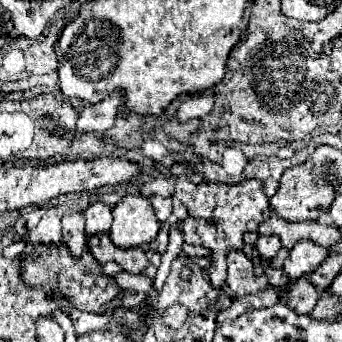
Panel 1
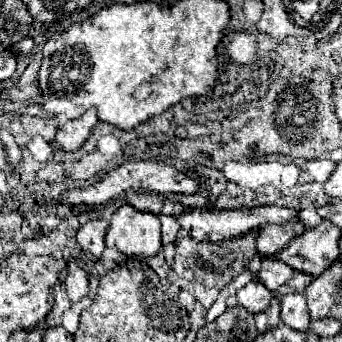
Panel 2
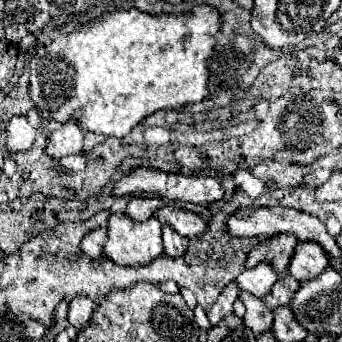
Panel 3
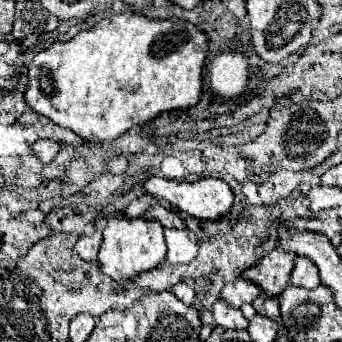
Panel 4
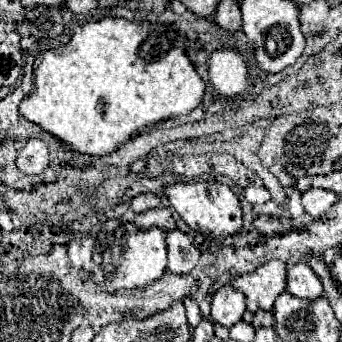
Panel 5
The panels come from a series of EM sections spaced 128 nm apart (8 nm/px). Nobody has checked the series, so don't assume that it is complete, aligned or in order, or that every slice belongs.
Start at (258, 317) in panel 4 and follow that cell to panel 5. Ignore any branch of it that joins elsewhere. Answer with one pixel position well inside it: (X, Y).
(267, 341)

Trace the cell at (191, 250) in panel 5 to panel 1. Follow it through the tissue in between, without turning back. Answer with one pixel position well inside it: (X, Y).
(163, 206)

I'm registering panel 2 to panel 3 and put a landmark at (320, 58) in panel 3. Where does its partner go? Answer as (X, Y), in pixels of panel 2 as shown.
(320, 58)

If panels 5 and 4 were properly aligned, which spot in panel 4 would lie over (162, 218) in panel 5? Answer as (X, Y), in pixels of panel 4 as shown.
(162, 218)

